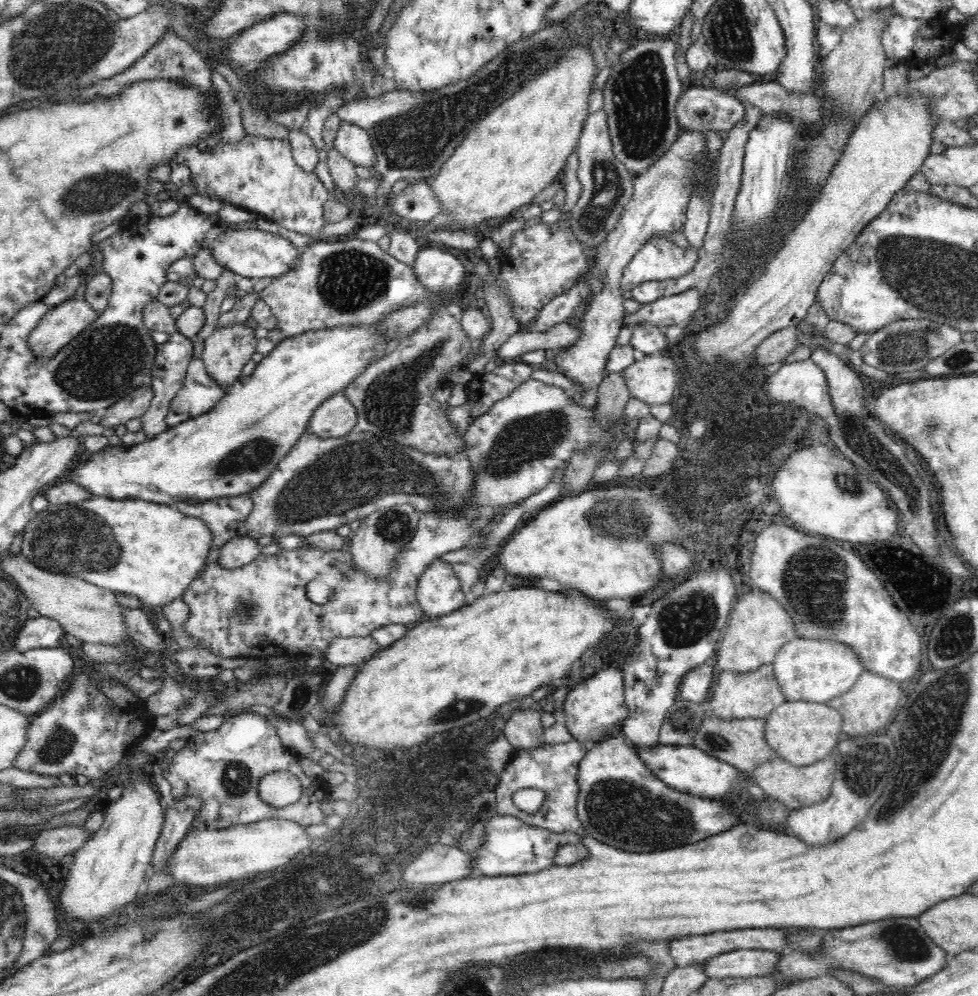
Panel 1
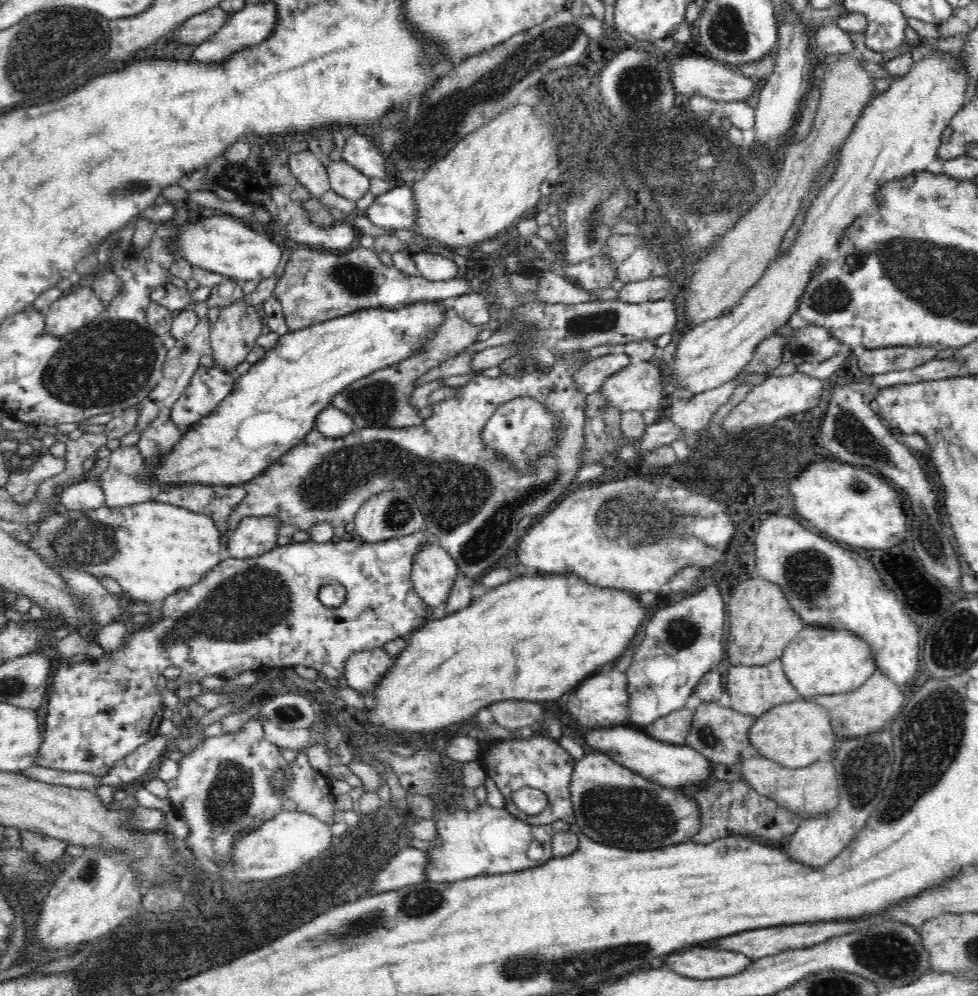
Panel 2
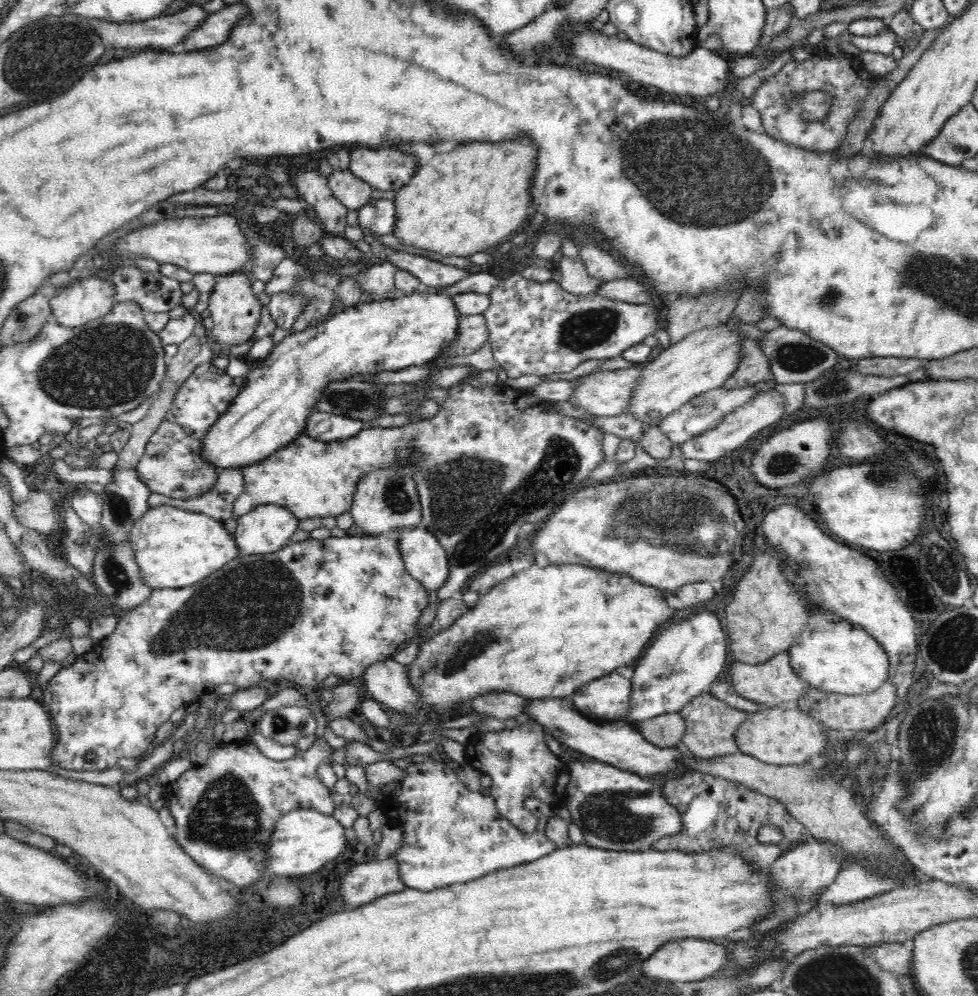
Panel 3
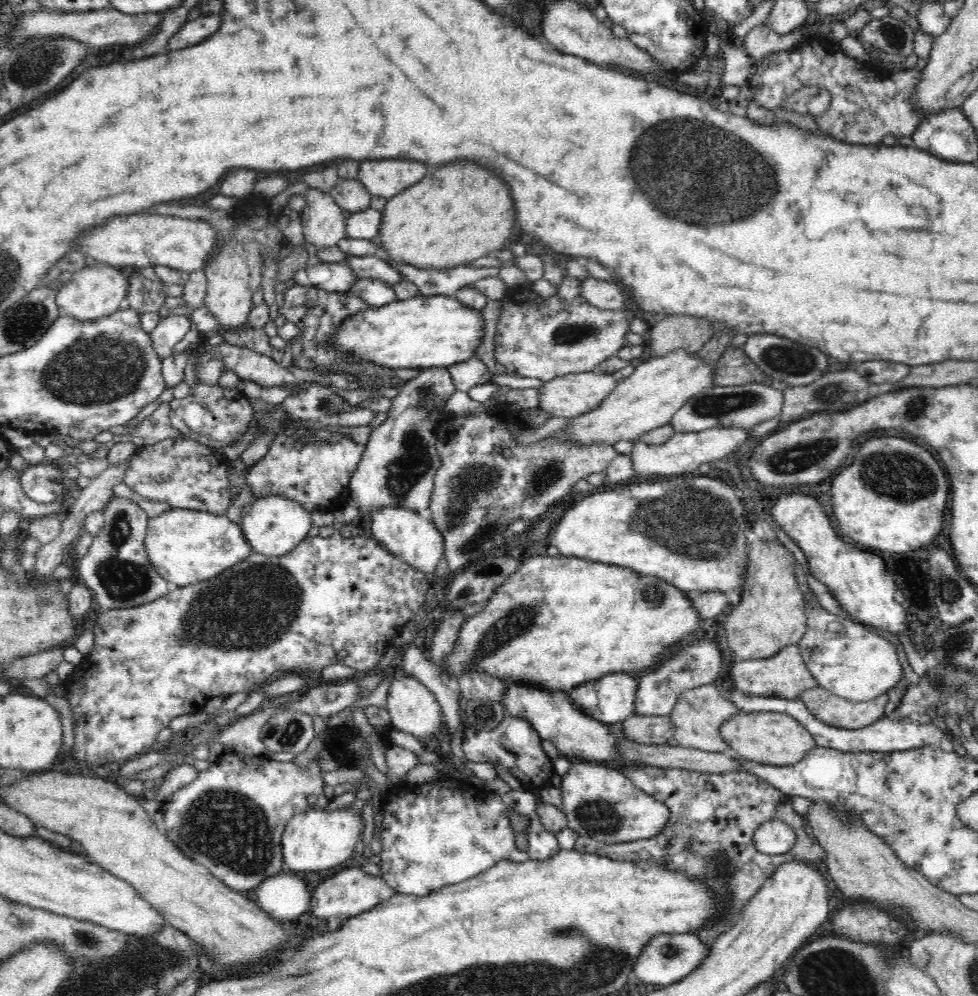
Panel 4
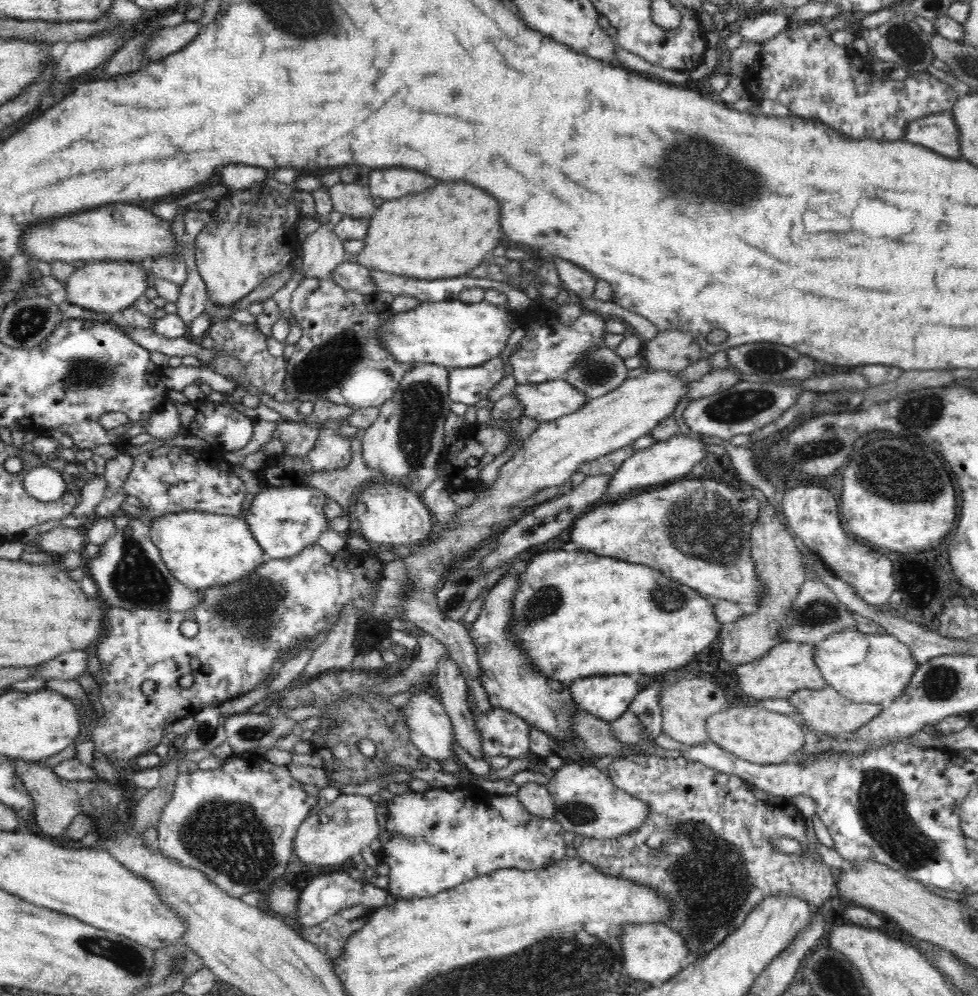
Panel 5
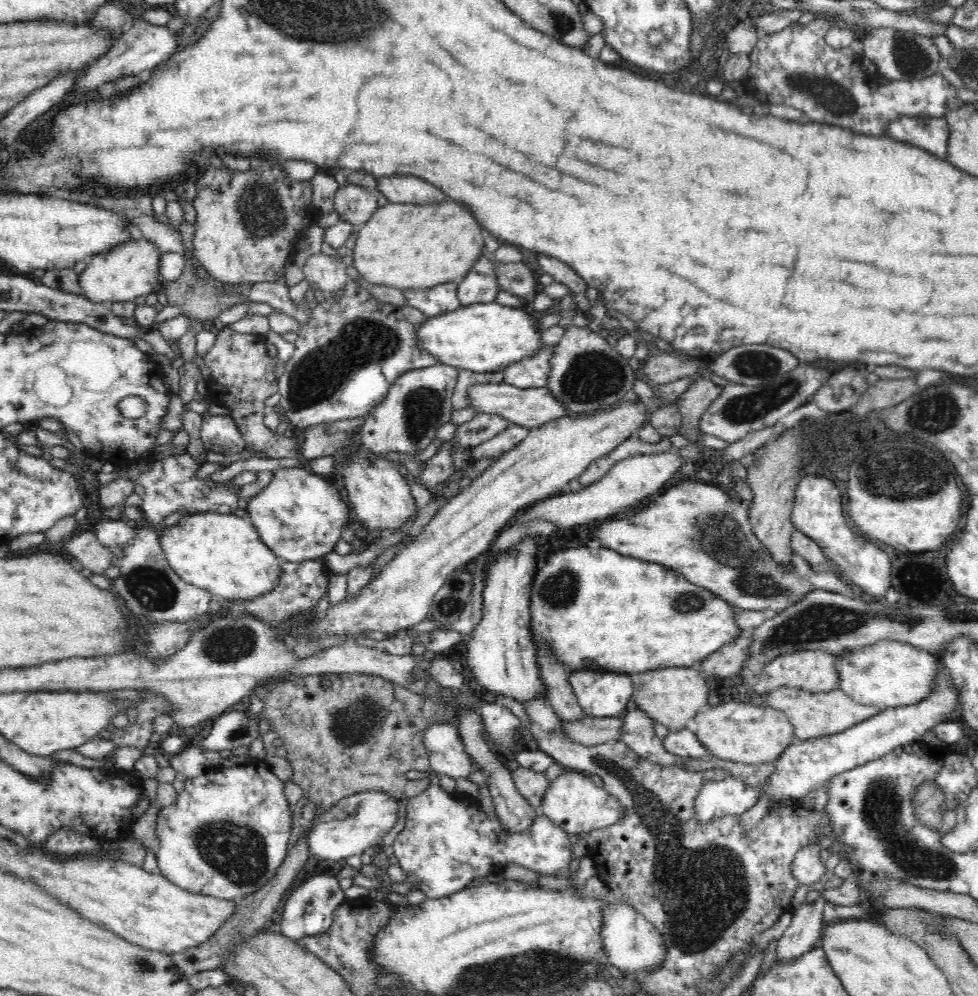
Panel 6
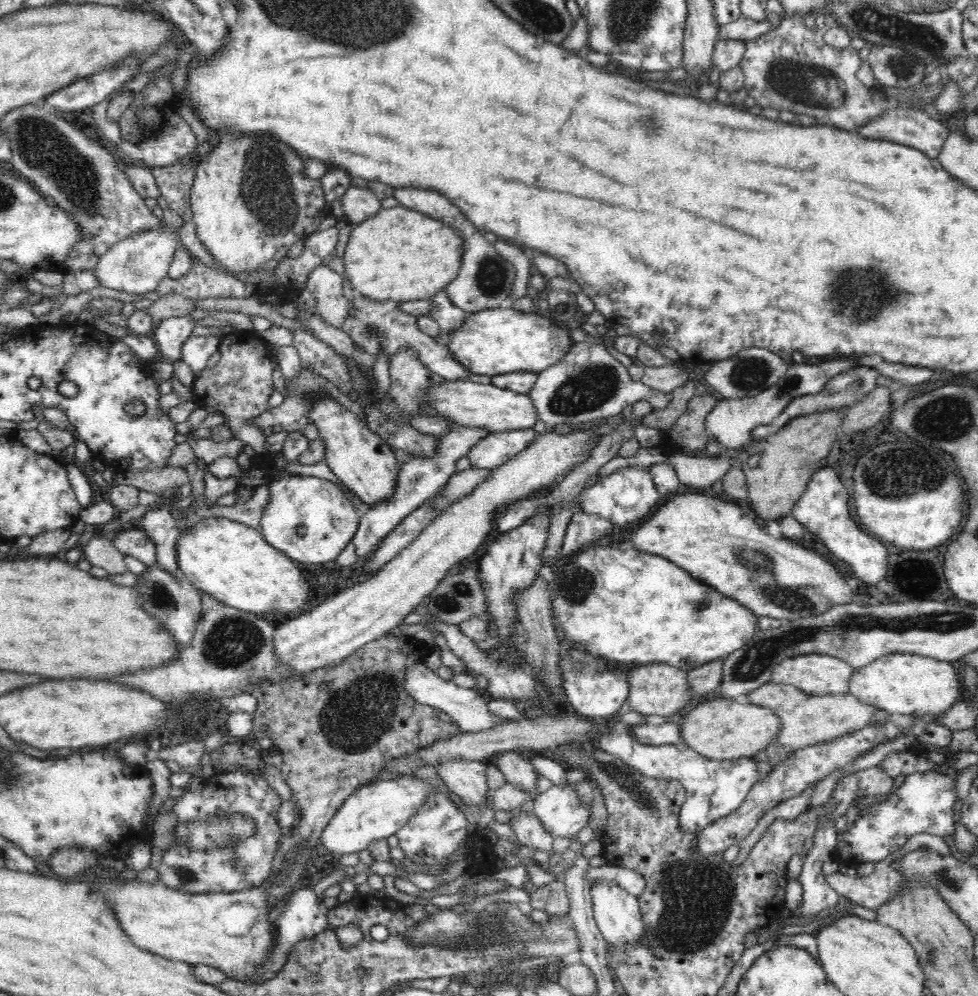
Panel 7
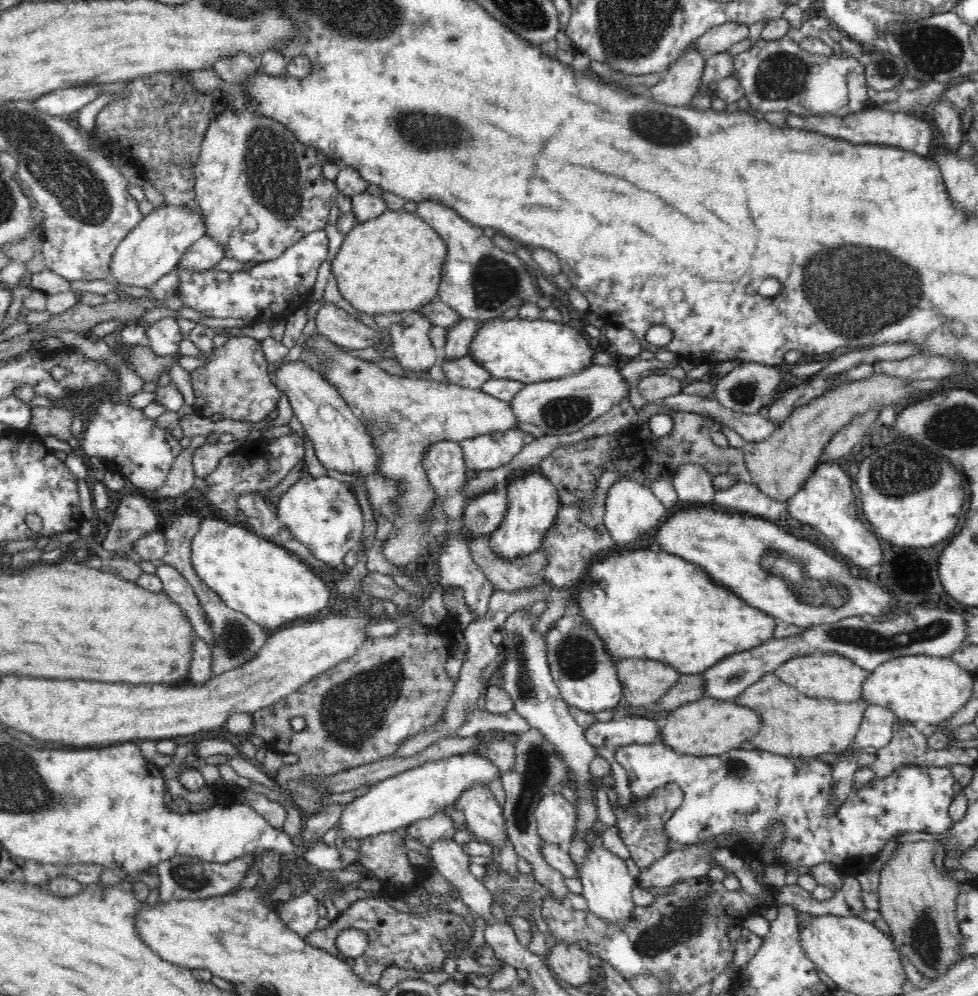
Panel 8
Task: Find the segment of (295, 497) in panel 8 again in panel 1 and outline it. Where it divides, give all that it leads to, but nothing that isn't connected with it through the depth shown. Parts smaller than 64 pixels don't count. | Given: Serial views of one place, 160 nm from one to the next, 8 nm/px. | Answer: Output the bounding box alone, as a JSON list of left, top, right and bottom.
[217,535,262,569]

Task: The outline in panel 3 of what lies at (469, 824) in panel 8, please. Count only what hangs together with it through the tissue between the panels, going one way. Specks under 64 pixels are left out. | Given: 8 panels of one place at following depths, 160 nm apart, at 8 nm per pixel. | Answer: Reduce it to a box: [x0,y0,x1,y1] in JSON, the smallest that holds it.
[357,658,418,713]

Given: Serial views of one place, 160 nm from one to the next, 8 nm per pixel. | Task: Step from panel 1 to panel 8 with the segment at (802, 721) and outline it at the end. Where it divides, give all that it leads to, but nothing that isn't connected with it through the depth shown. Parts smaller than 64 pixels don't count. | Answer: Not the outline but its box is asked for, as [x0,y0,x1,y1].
[659,696,761,757]

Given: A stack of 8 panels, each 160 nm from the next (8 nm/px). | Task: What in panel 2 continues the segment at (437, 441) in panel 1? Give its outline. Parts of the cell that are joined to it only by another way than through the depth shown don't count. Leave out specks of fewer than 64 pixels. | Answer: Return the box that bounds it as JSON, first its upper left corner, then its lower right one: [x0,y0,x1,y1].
[331,305,494,430]

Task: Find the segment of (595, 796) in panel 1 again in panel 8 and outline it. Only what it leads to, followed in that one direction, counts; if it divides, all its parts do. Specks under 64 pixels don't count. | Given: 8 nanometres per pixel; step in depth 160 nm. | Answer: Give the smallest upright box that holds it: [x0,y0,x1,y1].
[535,791,578,844]

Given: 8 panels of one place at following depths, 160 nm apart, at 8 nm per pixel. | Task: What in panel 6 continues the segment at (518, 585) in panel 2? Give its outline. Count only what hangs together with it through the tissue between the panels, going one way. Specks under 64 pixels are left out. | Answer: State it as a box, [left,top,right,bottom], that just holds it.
[530,545,741,675]

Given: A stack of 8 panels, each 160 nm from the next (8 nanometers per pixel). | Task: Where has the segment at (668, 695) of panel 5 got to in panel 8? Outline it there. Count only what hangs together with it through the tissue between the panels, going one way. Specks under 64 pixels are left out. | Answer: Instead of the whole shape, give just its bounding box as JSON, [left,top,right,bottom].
[615,658,681,708]

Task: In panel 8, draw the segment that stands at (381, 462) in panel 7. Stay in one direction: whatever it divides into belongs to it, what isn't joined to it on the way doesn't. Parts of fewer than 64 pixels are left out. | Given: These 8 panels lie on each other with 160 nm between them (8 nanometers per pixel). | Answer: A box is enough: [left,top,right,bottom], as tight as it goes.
[270,360,380,481]

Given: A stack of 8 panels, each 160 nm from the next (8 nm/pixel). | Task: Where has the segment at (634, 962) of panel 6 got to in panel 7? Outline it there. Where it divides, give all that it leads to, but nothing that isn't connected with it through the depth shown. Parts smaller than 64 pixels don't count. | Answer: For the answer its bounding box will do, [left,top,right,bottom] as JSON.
[591,880,644,946]

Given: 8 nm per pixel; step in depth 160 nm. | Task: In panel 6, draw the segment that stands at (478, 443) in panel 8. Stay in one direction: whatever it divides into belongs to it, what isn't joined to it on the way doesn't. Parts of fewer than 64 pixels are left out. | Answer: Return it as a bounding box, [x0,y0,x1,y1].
[471,424,529,462]

